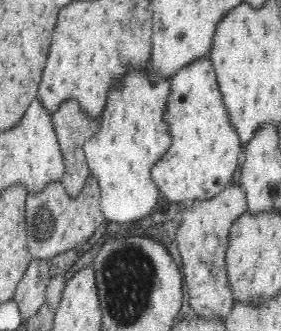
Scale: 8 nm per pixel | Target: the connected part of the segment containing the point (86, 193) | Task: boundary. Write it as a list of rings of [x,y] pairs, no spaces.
[[[90,174],[81,194],[75,198],[66,193],[63,183],[53,182],[43,188],[39,194],[28,193],[26,198],[26,231],[28,251],[34,260],[49,260],[67,250],[80,251],[80,247],[89,240],[95,230],[105,224],[100,207],[100,188],[97,179]]]

